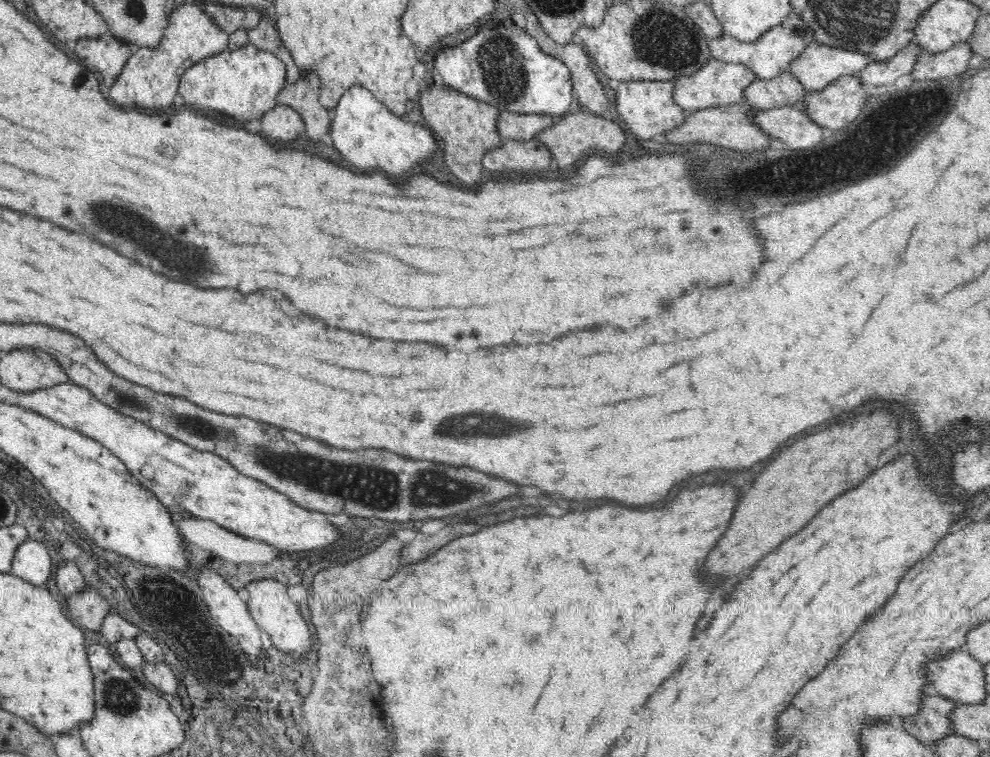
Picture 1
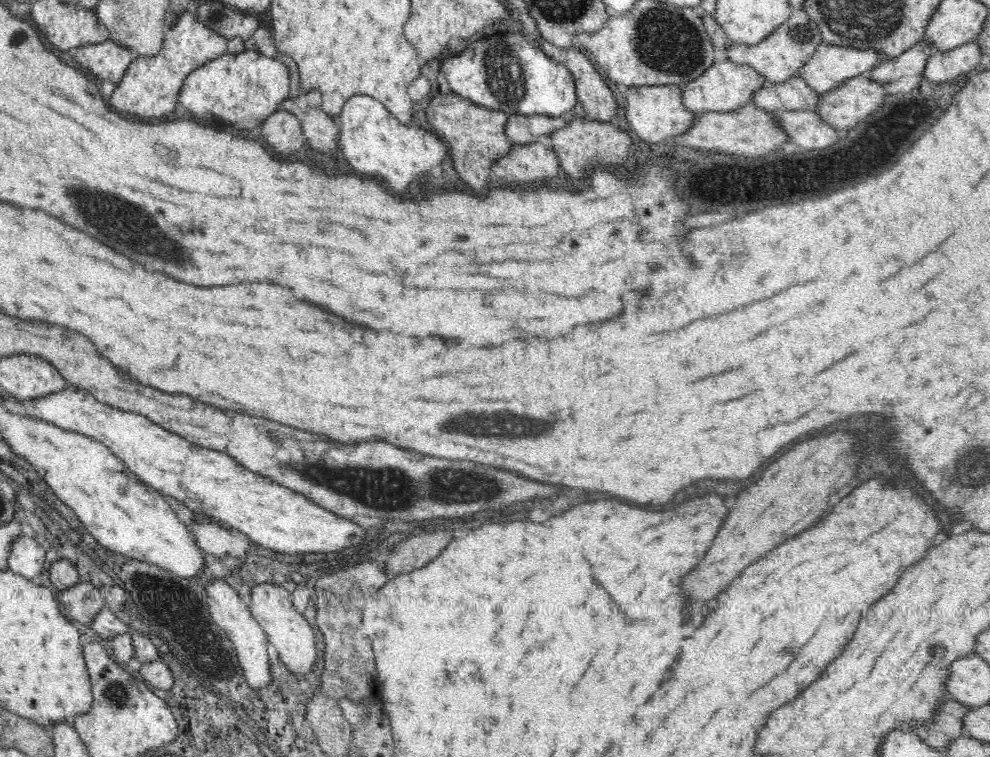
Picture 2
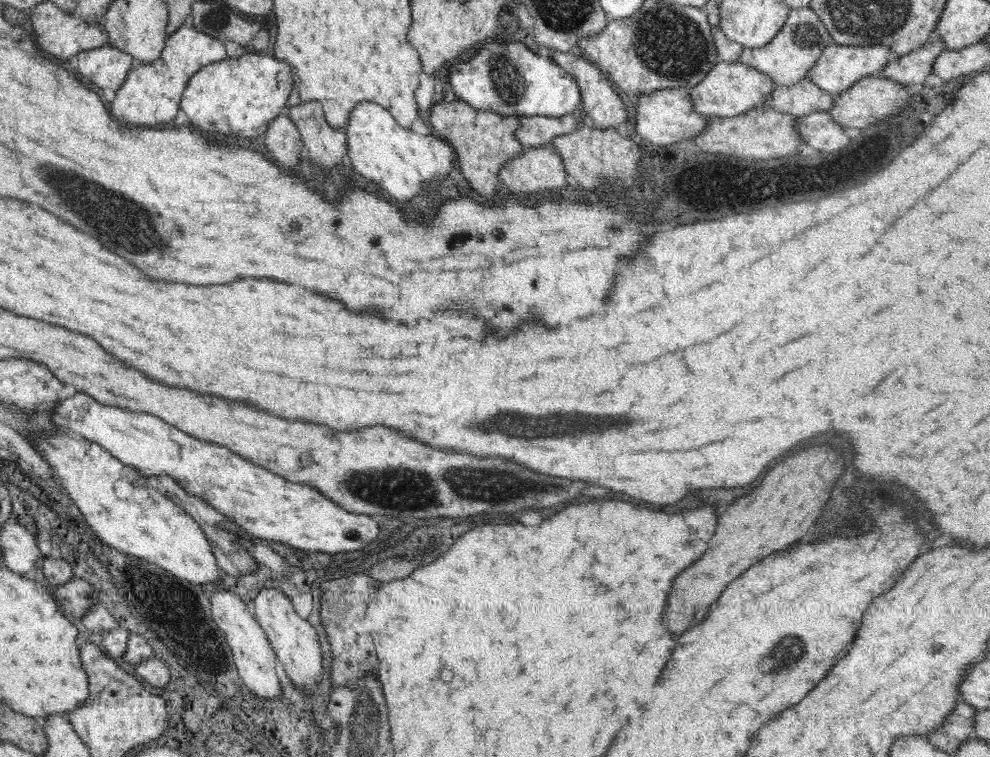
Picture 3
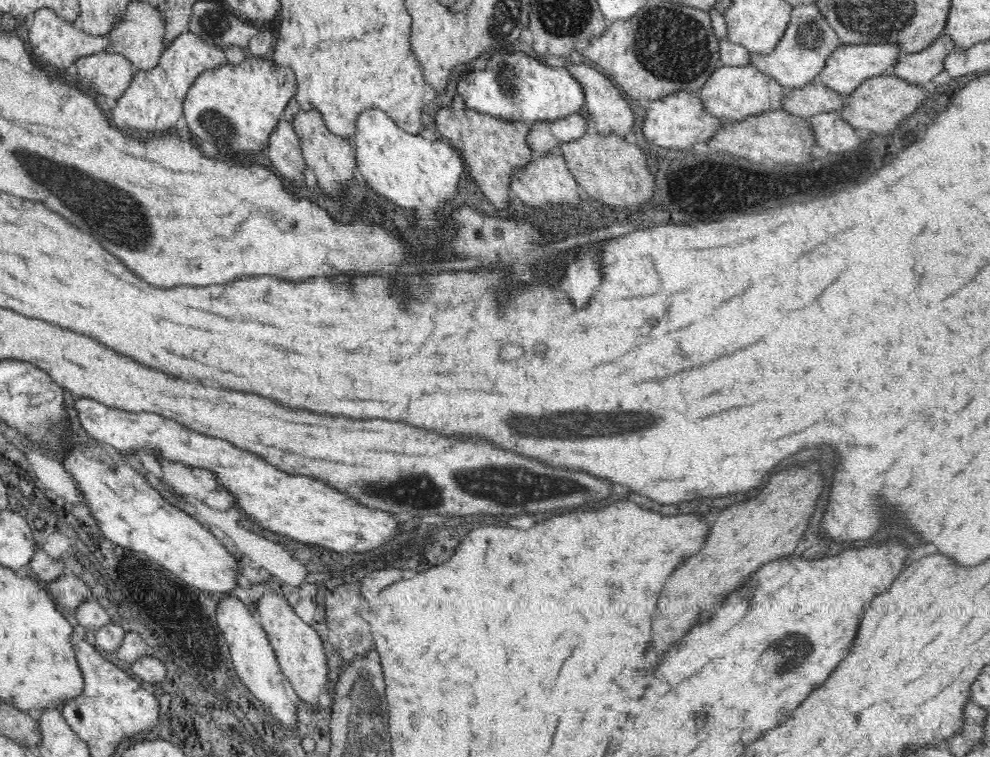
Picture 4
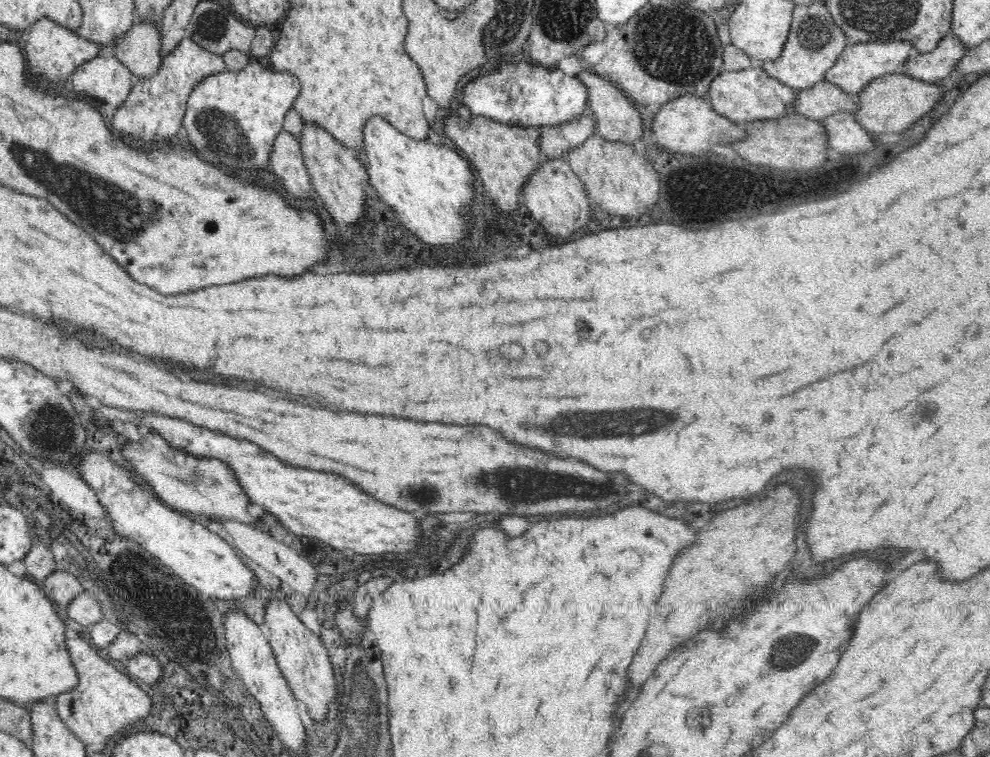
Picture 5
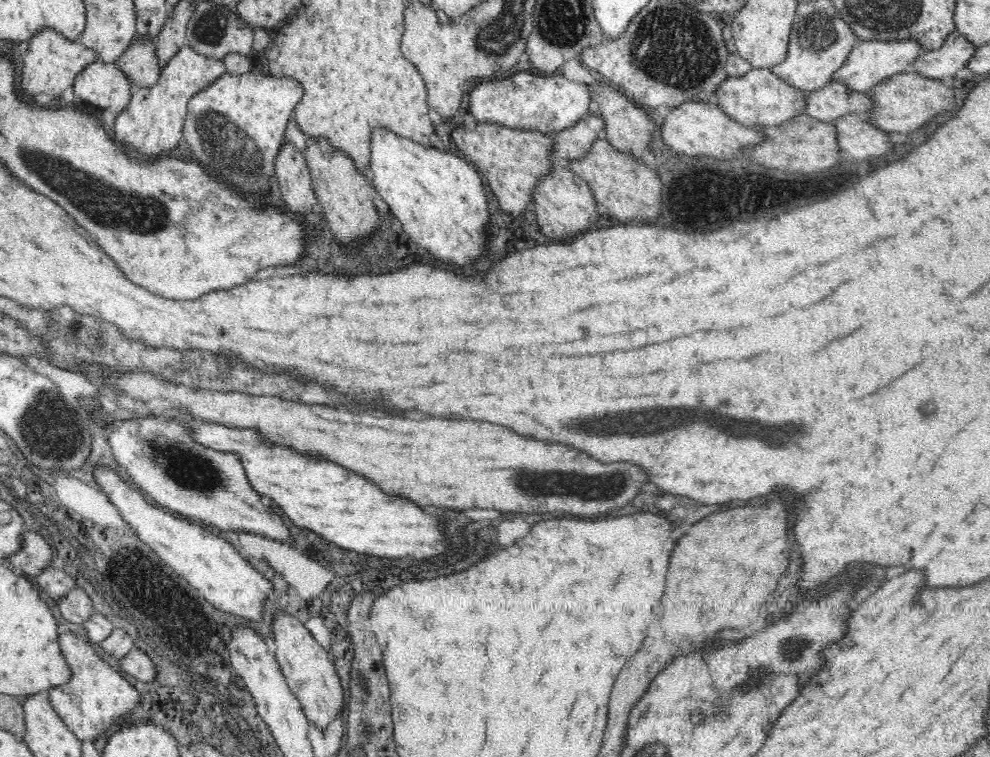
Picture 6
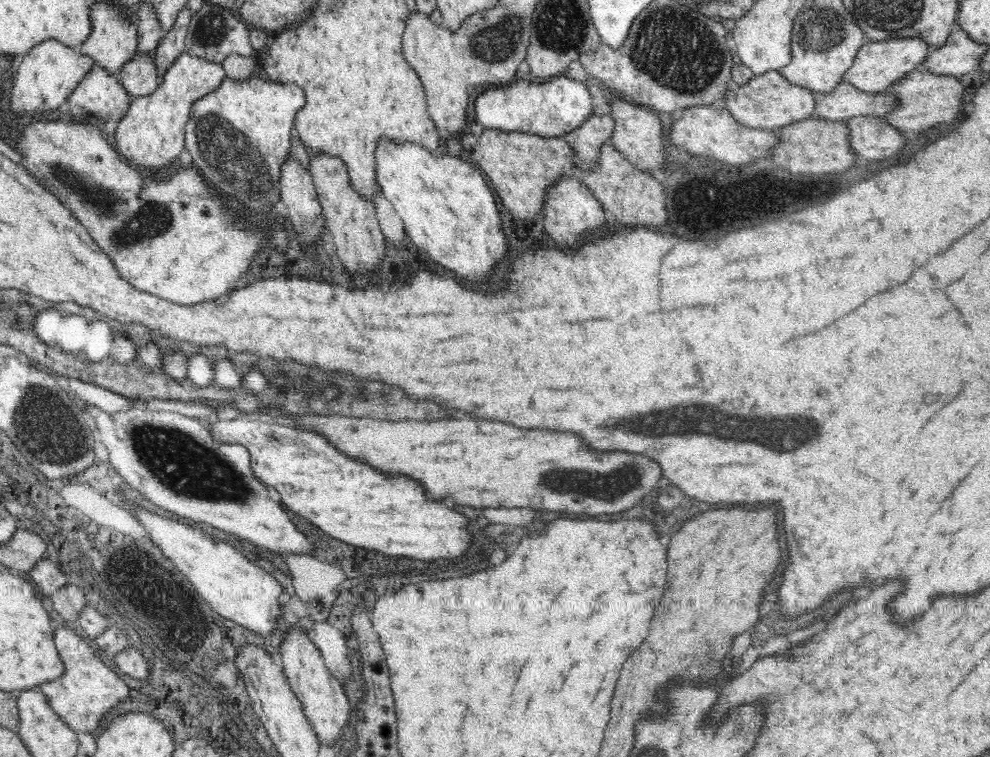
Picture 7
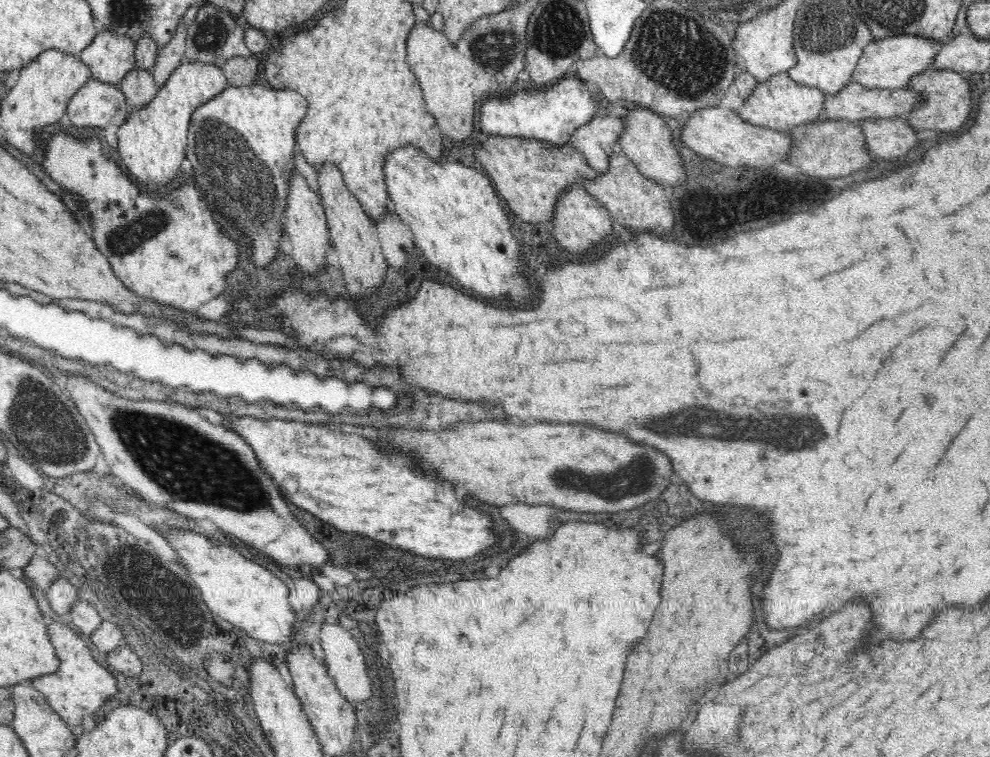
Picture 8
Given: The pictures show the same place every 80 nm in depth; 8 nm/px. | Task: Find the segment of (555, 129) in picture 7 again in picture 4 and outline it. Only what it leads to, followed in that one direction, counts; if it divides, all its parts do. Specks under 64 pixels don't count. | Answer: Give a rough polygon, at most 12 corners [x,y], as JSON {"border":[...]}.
{"border":[[508,50],[464,74],[468,109],[528,125],[584,111],[567,68]]}

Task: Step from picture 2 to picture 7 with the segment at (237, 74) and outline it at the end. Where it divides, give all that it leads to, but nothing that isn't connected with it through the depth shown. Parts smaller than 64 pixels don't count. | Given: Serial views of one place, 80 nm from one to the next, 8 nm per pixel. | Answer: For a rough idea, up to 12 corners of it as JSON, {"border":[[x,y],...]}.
{"border":[[226,77],[185,148],[252,224],[280,200],[296,83]]}

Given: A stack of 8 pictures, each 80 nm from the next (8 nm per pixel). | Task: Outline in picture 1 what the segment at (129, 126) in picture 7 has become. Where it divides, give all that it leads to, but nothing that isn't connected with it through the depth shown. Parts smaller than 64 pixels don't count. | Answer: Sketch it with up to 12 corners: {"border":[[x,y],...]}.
{"border":[[186,2],[158,48],[134,49],[107,97],[170,111],[184,72],[228,49]]}

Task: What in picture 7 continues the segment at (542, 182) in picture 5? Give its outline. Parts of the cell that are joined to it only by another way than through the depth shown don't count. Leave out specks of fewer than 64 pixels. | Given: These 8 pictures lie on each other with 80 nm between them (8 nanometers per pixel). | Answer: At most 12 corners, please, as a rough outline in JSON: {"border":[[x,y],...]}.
{"border":[[575,175],[547,192],[544,228],[568,250],[607,220]]}

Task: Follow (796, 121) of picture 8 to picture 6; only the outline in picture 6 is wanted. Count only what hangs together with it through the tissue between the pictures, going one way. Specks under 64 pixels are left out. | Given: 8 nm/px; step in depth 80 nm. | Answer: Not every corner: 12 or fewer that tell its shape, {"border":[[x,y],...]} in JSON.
{"border":[[771,69],[728,77],[715,103],[745,127],[806,113],[806,92]]}

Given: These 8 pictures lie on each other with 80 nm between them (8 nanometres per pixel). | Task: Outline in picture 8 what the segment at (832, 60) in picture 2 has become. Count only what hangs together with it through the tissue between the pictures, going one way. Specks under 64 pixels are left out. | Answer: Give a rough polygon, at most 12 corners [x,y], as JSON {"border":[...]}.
{"border":[[917,34],[875,39],[852,80],[906,88],[932,68],[942,44]]}

